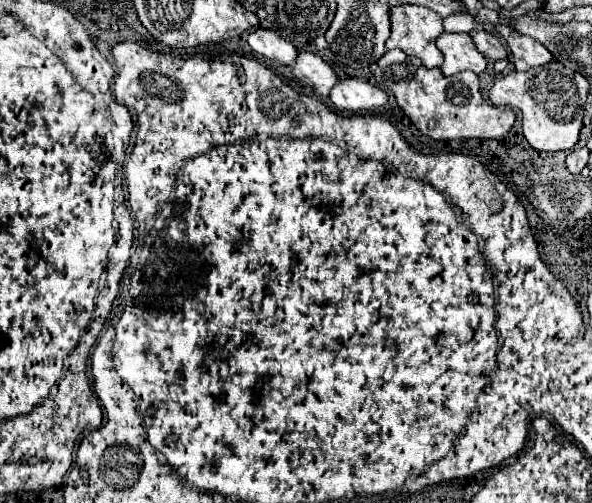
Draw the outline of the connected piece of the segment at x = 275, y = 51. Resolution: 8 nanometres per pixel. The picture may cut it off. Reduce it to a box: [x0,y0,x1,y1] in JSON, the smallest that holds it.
[247,28,297,66]

